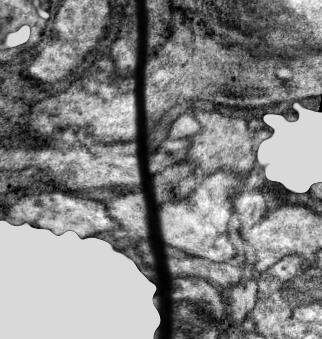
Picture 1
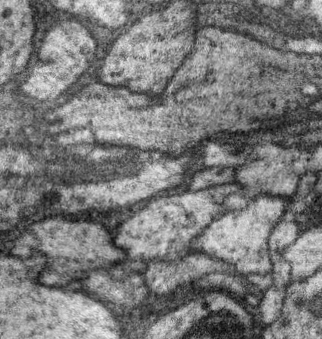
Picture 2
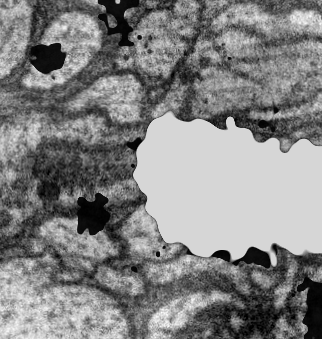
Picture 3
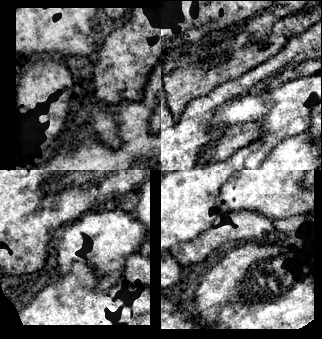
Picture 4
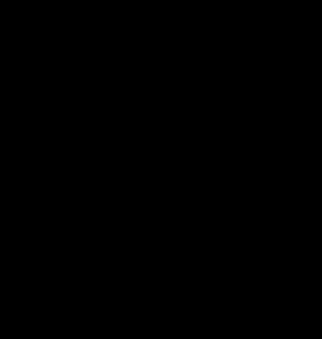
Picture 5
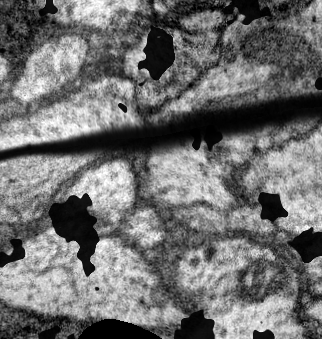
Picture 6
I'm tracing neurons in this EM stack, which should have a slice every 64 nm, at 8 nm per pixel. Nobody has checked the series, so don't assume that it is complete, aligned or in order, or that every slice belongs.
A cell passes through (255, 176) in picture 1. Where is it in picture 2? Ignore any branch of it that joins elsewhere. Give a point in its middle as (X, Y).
(304, 197)

